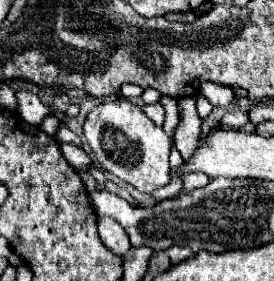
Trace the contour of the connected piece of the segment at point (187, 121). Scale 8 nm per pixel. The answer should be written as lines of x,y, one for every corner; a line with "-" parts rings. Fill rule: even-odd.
196,94
188,98
178,98
178,106
180,120
174,130
174,142
182,159
186,161
197,149
198,138
202,134
202,120
196,112

